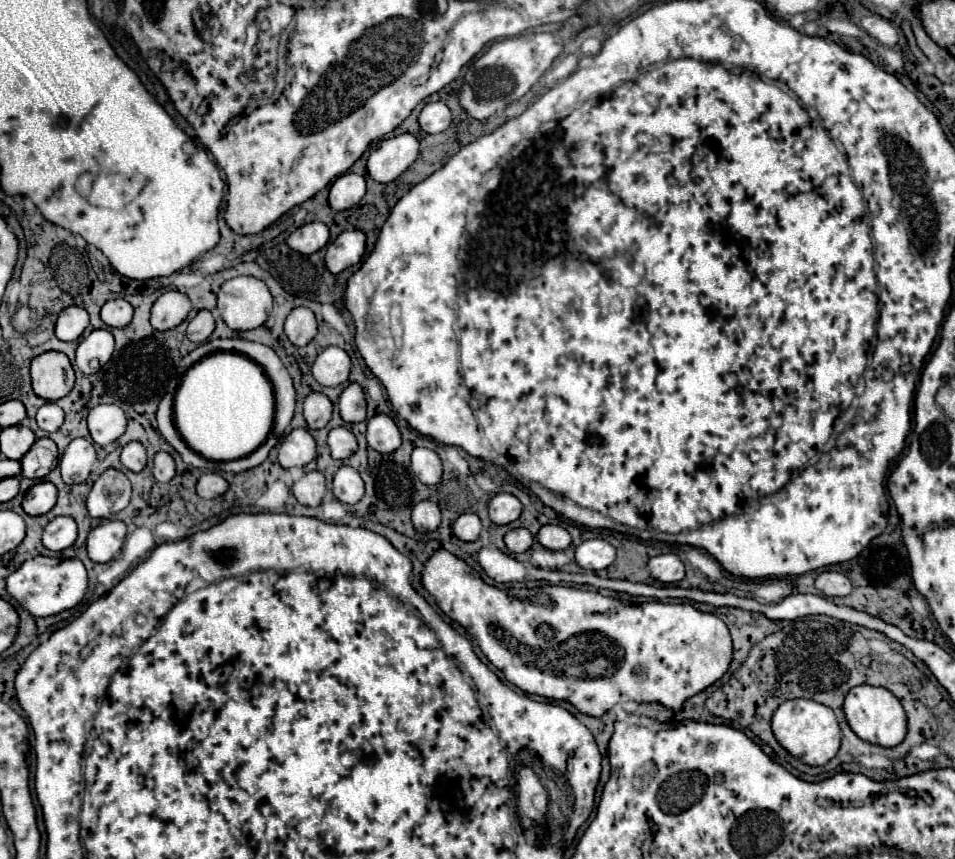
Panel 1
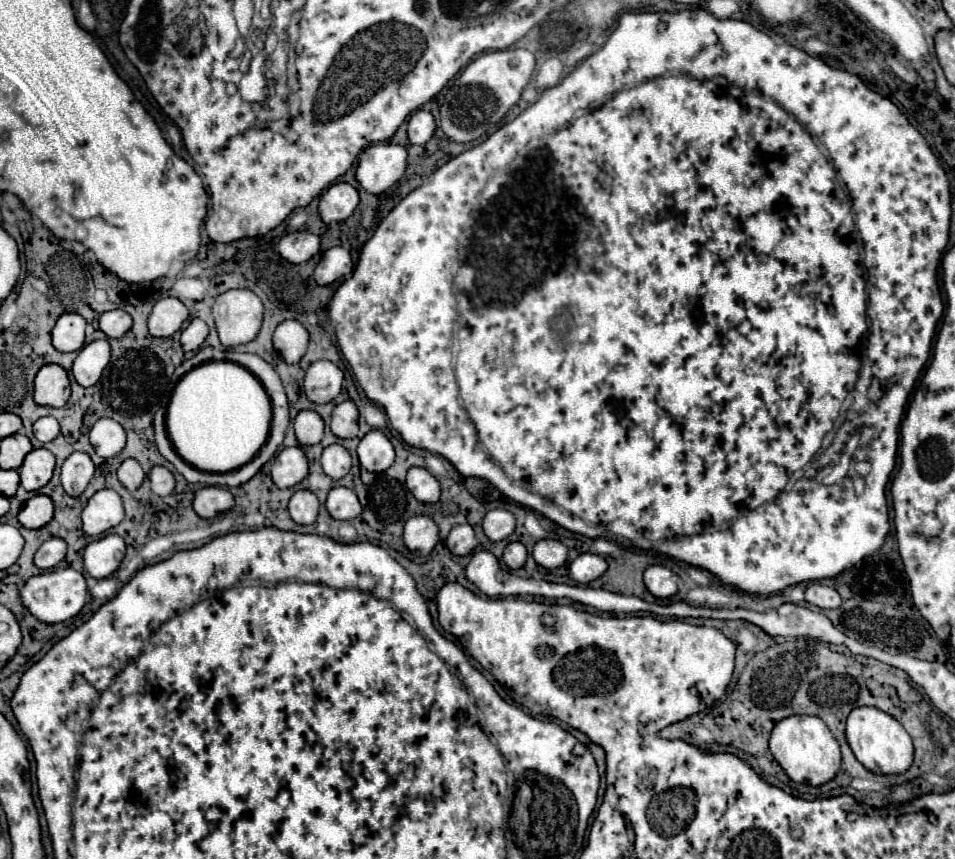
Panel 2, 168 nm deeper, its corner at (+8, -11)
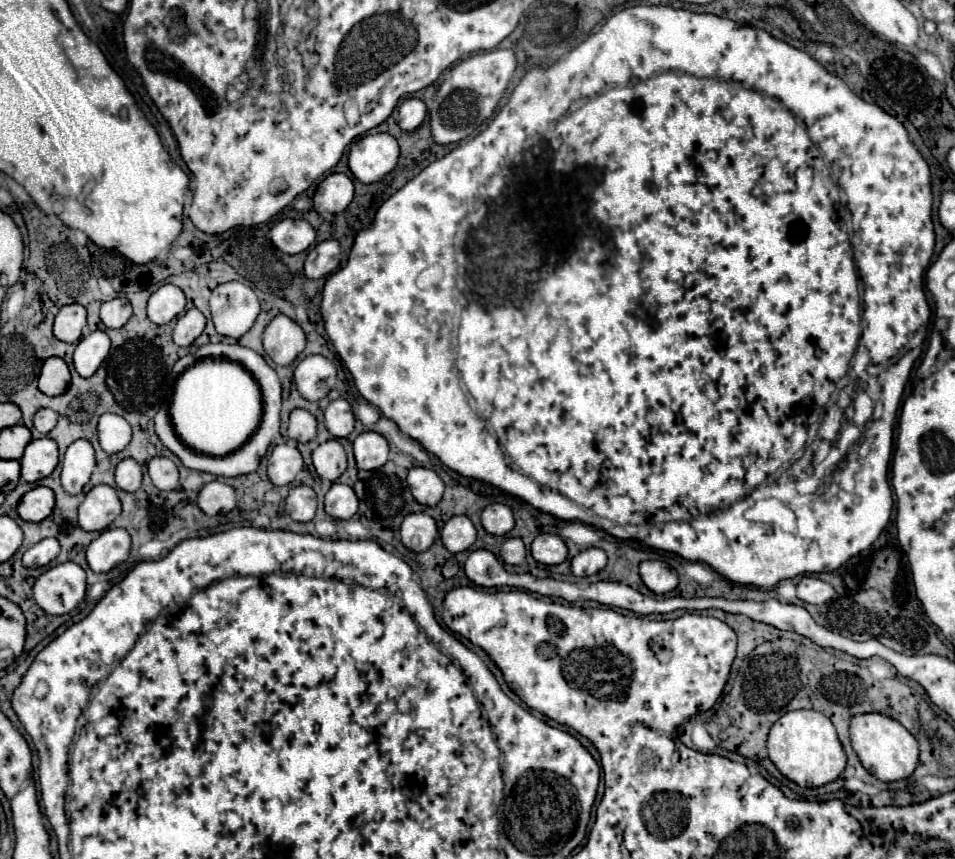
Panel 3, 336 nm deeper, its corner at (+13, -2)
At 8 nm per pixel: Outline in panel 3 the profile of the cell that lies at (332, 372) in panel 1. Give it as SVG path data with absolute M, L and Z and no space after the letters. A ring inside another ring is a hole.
M306 356L294 370L294 382L302 398L322 400L336 384L336 366L324 356Z

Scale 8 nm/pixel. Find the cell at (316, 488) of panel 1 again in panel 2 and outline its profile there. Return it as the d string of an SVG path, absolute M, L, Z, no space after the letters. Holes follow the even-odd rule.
M299 489L293 493L289 501L289 513L295 523L301 523L301 525L315 523L317 513L319 513L319 499L315 497L313 491Z

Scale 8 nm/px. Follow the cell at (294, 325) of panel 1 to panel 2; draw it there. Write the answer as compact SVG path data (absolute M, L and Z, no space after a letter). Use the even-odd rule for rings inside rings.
M283 321L273 333L273 345L285 363L299 363L307 351L309 333L299 321Z

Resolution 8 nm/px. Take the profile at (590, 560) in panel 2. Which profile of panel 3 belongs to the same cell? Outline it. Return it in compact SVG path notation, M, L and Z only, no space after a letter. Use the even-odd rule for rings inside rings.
M588 548L572 558L574 576L592 576L606 566L606 552L600 548Z

